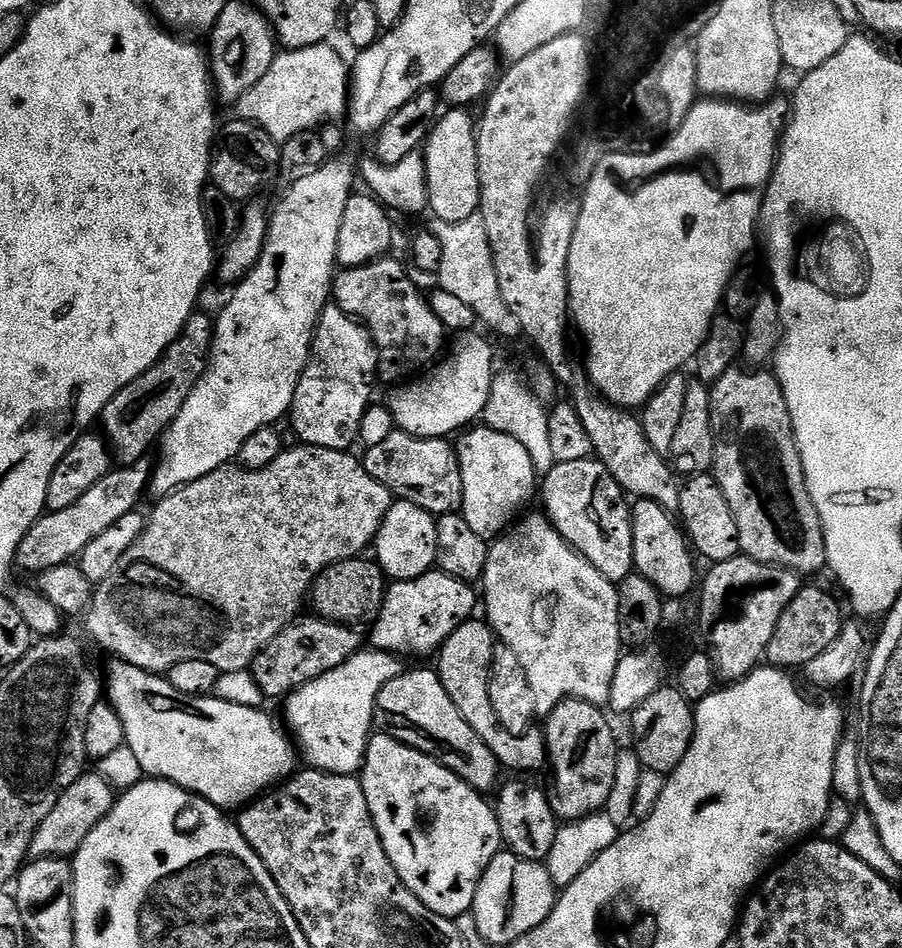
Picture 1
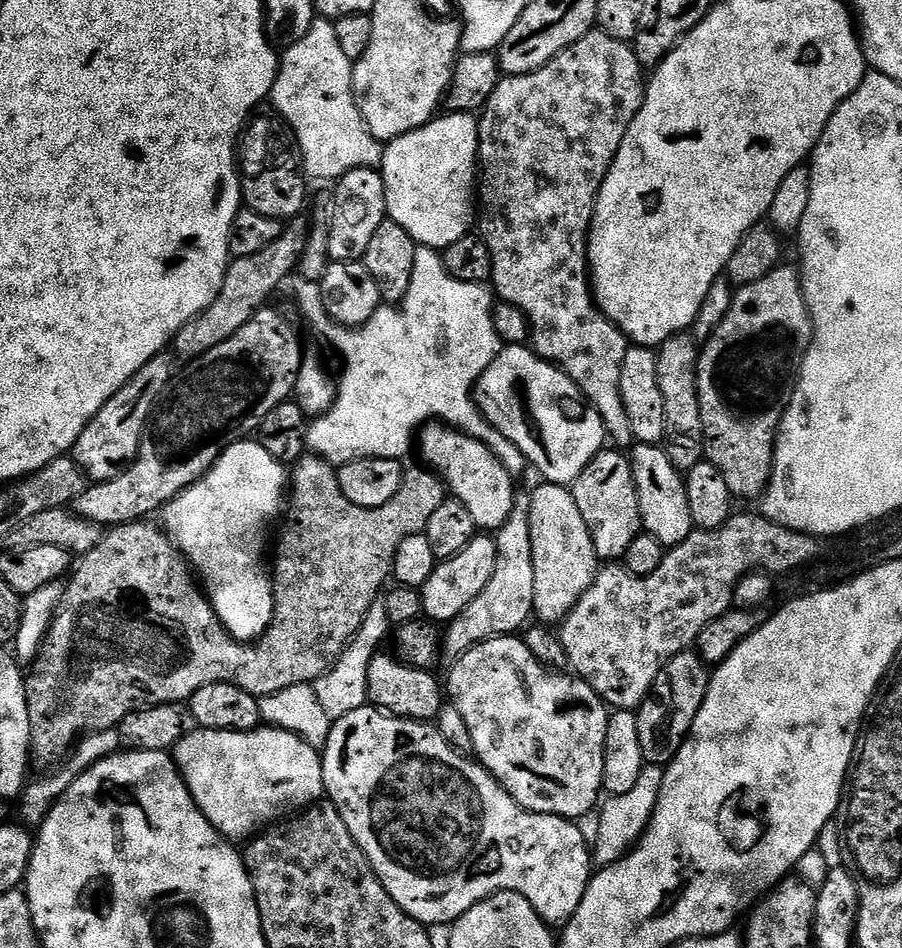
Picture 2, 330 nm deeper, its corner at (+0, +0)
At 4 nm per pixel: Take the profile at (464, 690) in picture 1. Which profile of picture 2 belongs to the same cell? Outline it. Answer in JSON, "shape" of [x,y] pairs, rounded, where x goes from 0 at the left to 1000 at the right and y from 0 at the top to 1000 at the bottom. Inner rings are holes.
{"shape":[[[572,669],[549,671],[517,686],[498,709],[501,710],[497,713],[497,722],[494,717],[494,730],[501,733],[499,741],[508,753],[517,757],[517,766],[521,766],[522,792],[527,801],[584,857],[624,861],[639,867],[644,864],[642,861],[650,860],[656,851],[657,855],[666,847],[676,747],[649,717],[603,704]]]}

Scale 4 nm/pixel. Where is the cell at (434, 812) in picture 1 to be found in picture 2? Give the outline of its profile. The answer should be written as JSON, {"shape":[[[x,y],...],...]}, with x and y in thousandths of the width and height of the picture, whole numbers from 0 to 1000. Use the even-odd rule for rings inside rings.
{"shape":[[[405,745],[390,749],[377,759],[369,763],[364,782],[357,790],[359,803],[359,833],[363,843],[371,848],[379,859],[379,867],[388,876],[392,888],[406,901],[412,910],[417,924],[424,935],[437,947],[437,951],[451,966],[457,966],[461,972],[471,977],[481,975],[500,976],[509,966],[517,964],[530,951],[543,947],[553,941],[573,941],[592,956],[592,960],[603,969],[609,977],[624,977],[632,973],[632,968],[641,960],[641,951],[645,951],[645,943],[650,943],[650,935],[659,923],[659,903],[654,898],[654,886],[647,883],[647,878],[642,868],[627,865],[624,861],[602,861],[600,857],[584,857],[584,854],[564,838],[558,829],[550,824],[540,810],[527,801],[511,795],[501,788],[499,783],[488,772],[482,763],[469,759],[449,759],[446,755],[433,754],[416,745]]]}

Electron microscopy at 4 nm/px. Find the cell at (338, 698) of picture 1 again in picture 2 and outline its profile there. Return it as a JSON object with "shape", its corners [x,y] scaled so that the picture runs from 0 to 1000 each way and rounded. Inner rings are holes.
{"shape":[[[573,522],[565,546],[549,562],[552,593],[548,597],[548,610],[539,614],[539,622],[508,648],[491,664],[488,677],[488,696],[493,701],[504,700],[517,686],[549,671],[567,671],[575,668],[592,650],[592,589],[588,572],[588,526],[584,522]]]}

